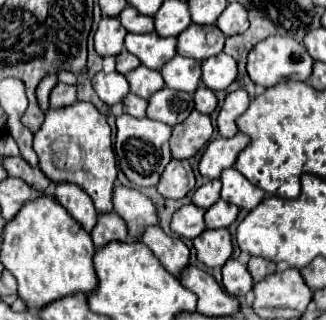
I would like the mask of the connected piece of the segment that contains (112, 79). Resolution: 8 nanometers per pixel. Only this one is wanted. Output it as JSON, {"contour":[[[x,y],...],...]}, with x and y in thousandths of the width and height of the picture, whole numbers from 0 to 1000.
{"contour":[[[301,225],[282,244],[282,269],[294,281],[294,294],[307,300],[307,313],[319,313],[331,331],[374,319],[380,300],[399,288],[399,263],[387,250],[387,238],[374,238],[368,225]]]}

